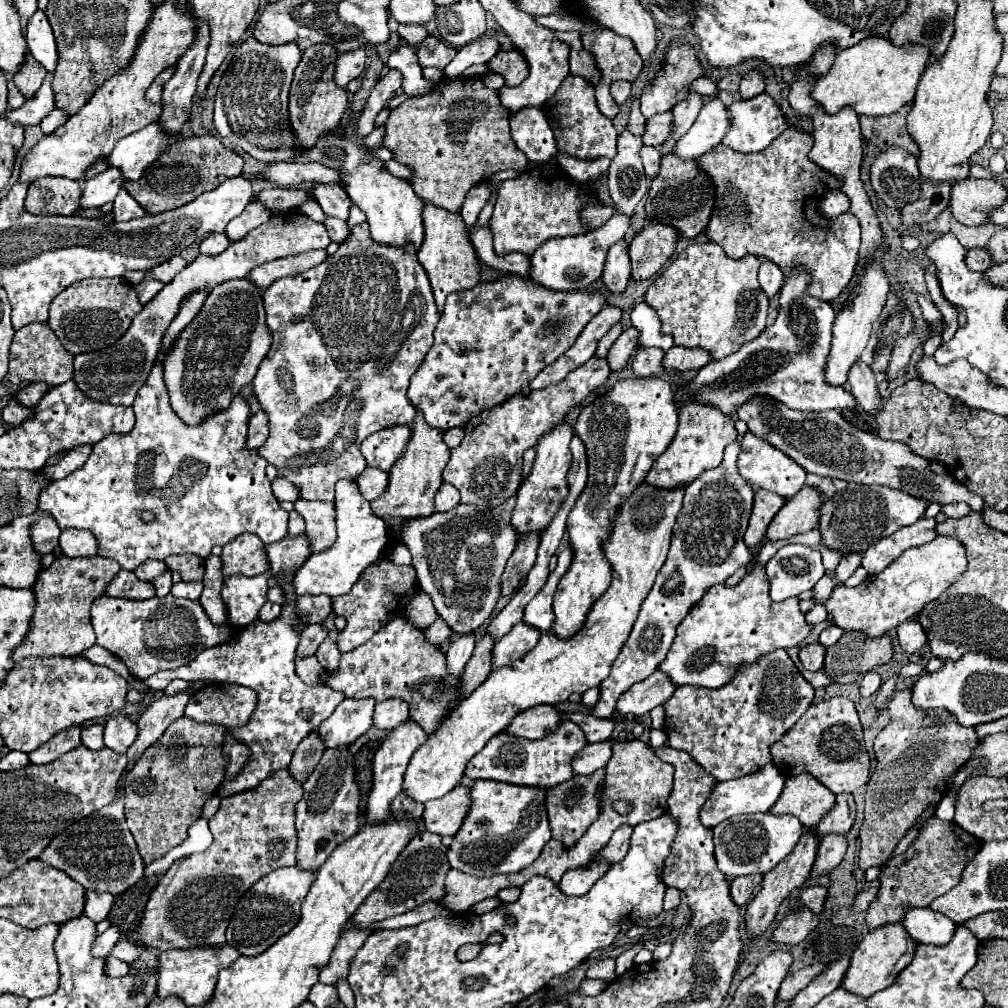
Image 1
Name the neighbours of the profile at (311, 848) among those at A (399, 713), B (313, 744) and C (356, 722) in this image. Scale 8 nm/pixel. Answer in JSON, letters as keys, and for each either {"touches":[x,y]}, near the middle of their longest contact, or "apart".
{"A":"apart","B":{"touches":[315,767]},"C":{"touches":[336,747]}}

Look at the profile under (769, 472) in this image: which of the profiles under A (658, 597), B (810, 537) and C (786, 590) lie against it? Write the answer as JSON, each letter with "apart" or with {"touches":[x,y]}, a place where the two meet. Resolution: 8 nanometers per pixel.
{"A":{"touches":[738,469]},"B":"apart","C":"apart"}

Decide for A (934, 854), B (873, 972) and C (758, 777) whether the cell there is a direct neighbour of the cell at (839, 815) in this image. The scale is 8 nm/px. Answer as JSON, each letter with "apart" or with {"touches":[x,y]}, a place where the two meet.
{"A":"apart","B":"apart","C":"apart"}

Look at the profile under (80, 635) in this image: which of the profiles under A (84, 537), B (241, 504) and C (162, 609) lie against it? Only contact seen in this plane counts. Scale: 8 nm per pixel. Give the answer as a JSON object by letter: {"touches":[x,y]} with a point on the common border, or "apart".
{"A":{"touches":[80,555]},"B":{"touches":[111,559]},"C":{"touches":[90,617]}}

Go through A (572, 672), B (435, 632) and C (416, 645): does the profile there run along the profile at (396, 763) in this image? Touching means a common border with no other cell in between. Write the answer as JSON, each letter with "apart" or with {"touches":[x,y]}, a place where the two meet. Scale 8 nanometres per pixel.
{"A":{"touches":[409,762]},"B":"apart","C":{"touches":[418,725]}}

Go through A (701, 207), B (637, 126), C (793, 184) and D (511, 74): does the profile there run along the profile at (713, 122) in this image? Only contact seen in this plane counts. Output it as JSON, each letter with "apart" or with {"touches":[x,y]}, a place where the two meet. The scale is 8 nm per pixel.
{"A":{"touches":[683,158]},"B":"apart","C":{"touches":[708,151]},"D":"apart"}

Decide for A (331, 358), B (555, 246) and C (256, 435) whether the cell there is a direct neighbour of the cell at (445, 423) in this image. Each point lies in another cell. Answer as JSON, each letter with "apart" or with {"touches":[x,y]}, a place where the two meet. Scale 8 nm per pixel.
{"A":{"touches":[419,365]},"B":{"touches":[555,290]},"C":"apart"}

